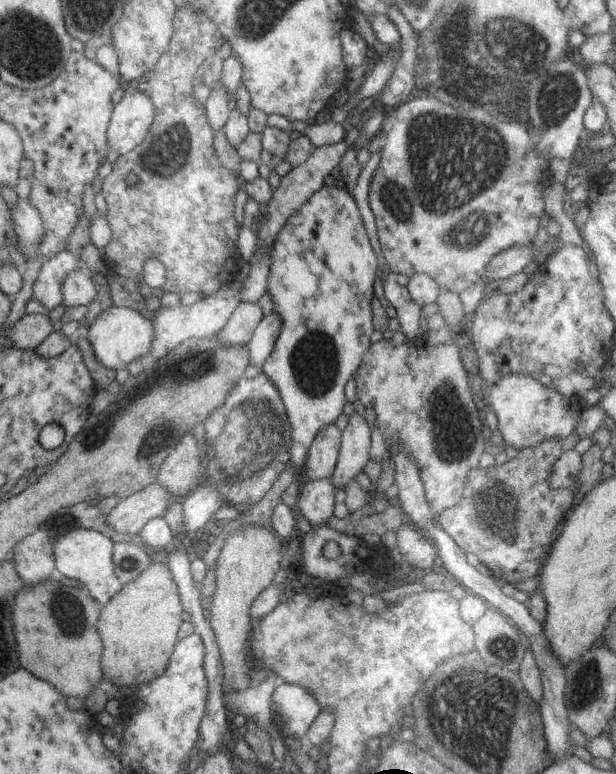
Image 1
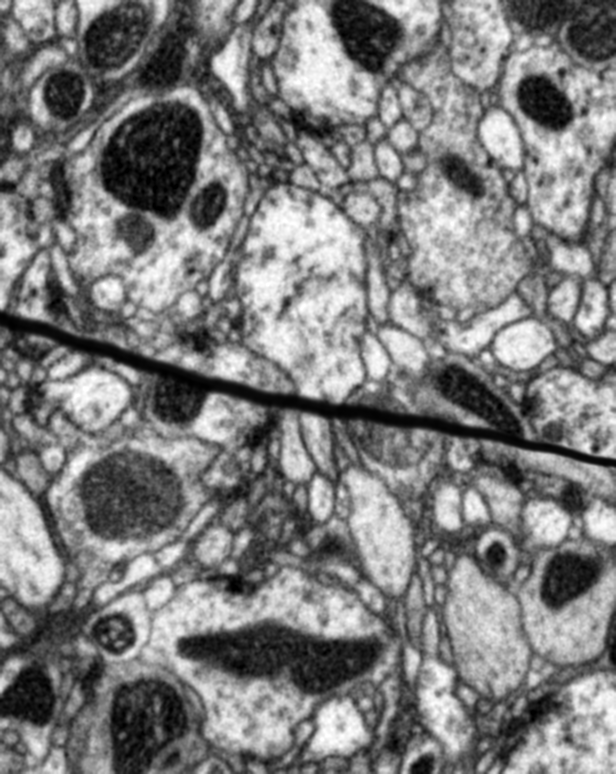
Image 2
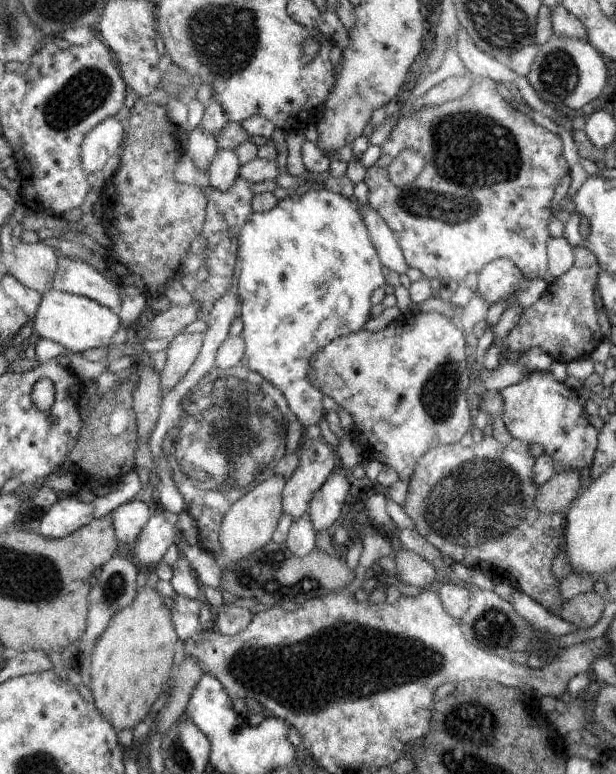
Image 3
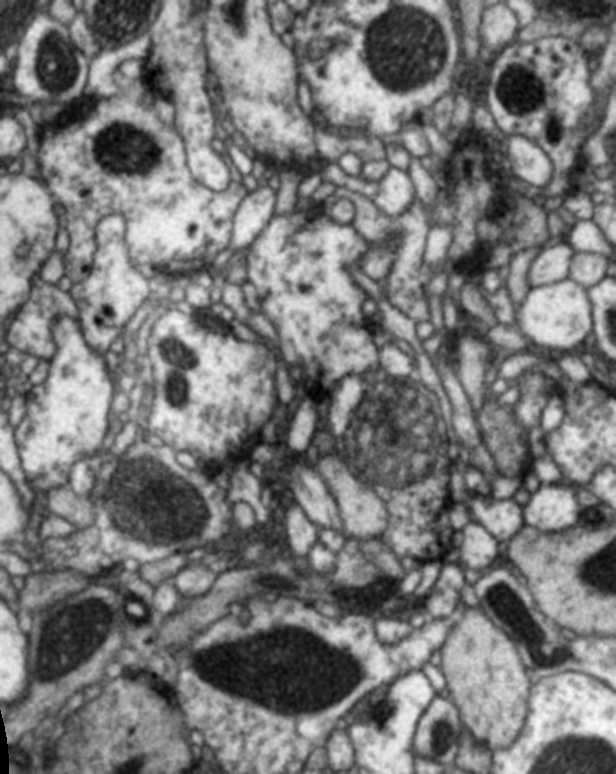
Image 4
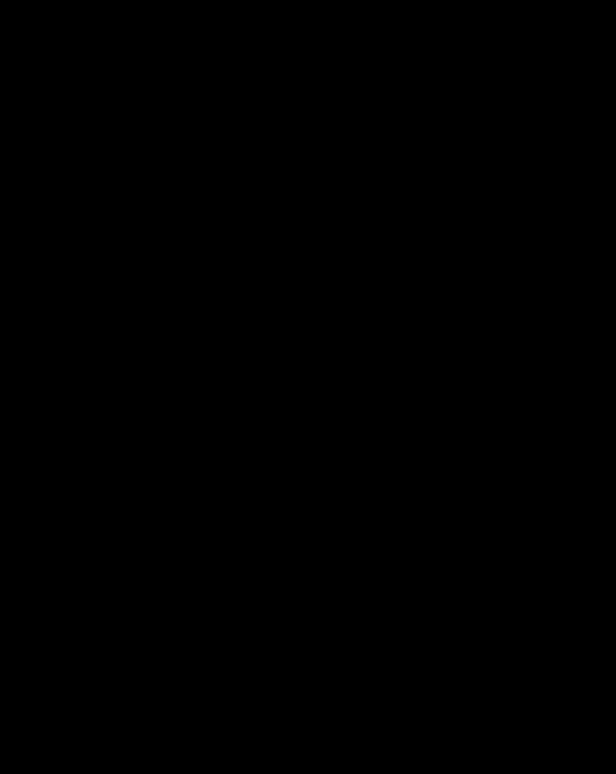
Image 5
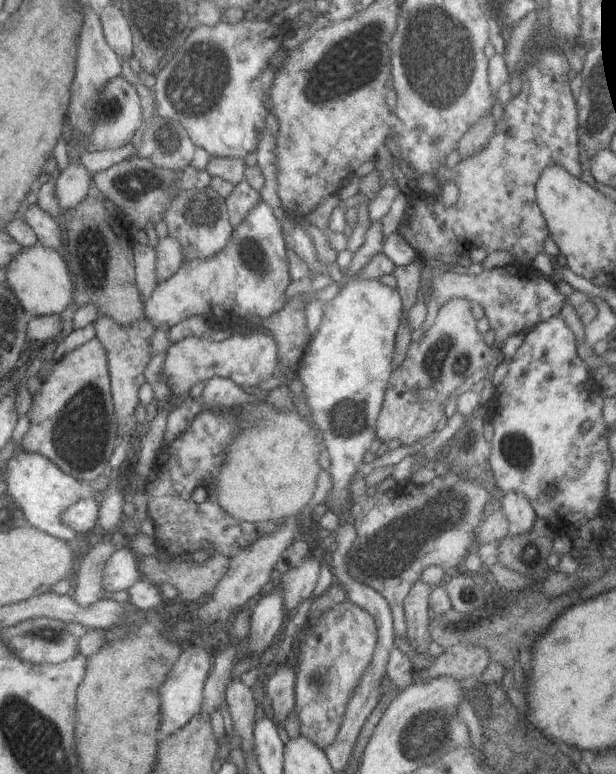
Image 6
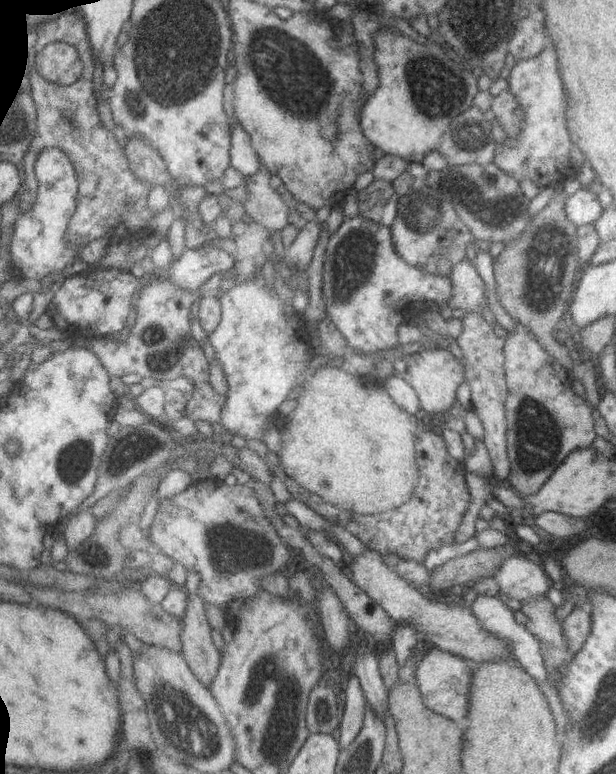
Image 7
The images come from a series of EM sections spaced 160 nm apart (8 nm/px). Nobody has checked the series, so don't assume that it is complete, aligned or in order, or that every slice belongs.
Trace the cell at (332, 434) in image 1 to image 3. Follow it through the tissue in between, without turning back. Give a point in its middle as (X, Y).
(296, 496)

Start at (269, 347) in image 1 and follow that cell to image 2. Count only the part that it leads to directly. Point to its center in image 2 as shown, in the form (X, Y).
(377, 362)

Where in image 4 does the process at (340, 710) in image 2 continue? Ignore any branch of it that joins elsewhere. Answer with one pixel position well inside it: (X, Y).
(384, 746)

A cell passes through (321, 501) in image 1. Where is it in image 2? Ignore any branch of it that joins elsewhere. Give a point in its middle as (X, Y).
(321, 495)

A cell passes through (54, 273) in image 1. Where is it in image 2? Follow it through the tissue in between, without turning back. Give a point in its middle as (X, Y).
(593, 309)

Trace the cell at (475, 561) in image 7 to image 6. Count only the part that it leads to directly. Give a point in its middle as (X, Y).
(193, 580)

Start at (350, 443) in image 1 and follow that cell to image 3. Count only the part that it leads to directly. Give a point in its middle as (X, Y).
(329, 502)

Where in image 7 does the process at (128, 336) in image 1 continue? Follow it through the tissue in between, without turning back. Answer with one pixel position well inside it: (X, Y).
(607, 288)

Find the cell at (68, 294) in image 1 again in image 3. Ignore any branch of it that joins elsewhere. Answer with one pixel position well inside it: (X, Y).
(36, 264)

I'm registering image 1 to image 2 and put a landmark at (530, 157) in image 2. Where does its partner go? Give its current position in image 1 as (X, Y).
(92, 156)

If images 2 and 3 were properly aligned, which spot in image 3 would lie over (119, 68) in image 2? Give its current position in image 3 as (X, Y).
(504, 64)

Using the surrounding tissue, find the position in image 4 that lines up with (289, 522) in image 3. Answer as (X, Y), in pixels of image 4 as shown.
(326, 522)

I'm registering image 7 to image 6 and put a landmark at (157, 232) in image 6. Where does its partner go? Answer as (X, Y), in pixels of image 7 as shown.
(467, 232)

